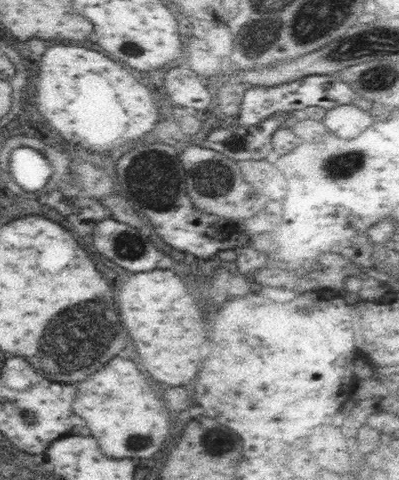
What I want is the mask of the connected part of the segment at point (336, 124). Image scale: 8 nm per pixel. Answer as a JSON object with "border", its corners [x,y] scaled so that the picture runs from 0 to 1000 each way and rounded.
{"border":[[[860,219],[860,223],[840,223],[840,227],[820,231],[815,244],[797,244],[797,250],[802,258],[820,263],[825,273],[850,283],[880,285],[925,265],[940,246],[920,231],[905,231],[880,219]]]}

